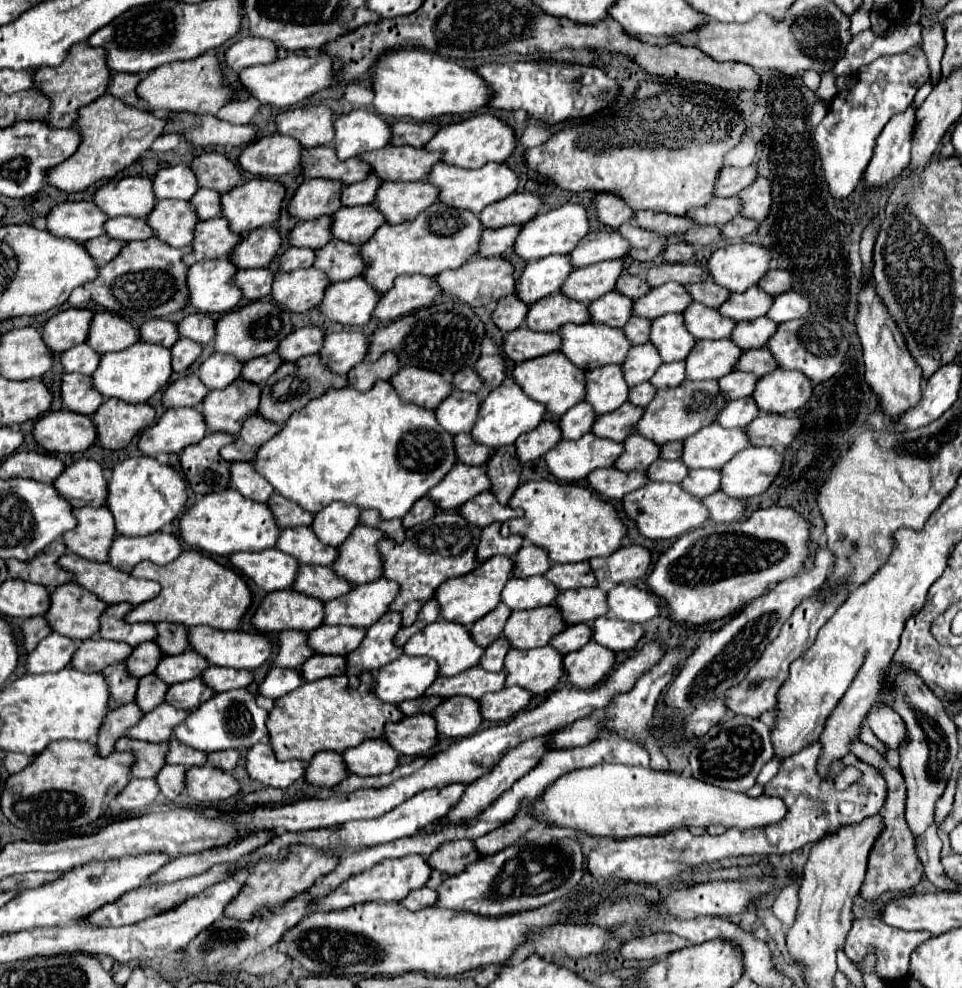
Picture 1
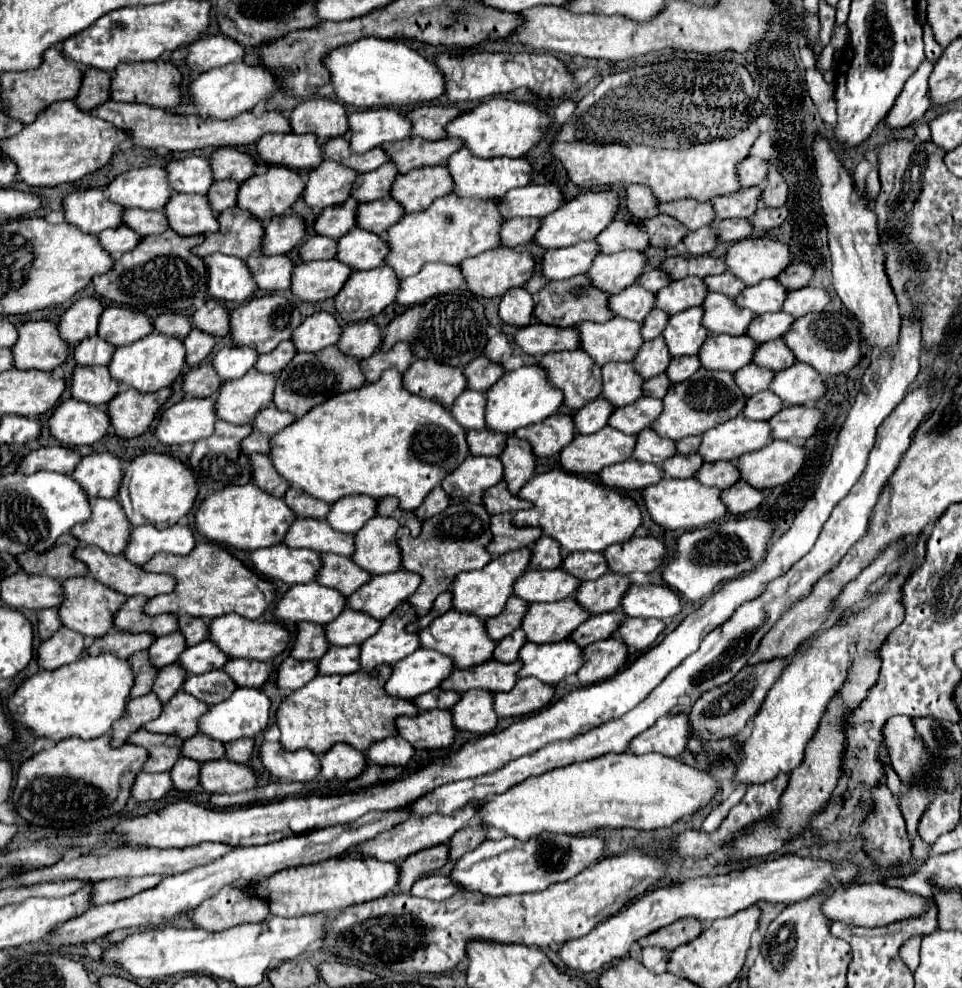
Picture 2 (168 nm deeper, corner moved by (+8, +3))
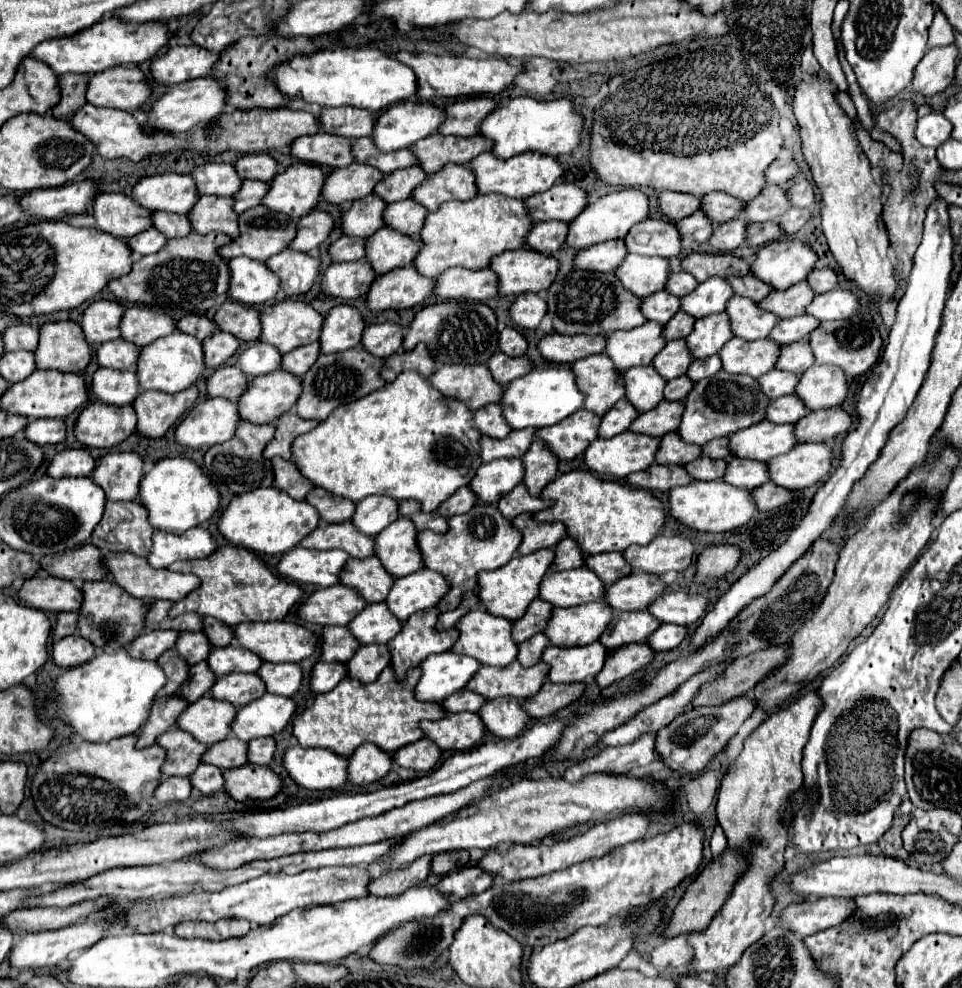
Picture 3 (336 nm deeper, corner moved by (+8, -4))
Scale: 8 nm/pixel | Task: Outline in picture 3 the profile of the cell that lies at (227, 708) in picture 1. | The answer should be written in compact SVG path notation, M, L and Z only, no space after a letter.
M266 693L262 699L254 699L240 707L236 711L234 723L230 723L230 729L234 731L234 737L242 741L272 737L286 727L294 715L294 709L296 705L290 697Z

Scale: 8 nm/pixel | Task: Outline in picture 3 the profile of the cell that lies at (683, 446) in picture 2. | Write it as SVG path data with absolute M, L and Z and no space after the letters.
M714 439L710 443L706 443L706 447L702 449L702 455L710 457L710 459L726 459L728 455L728 439Z

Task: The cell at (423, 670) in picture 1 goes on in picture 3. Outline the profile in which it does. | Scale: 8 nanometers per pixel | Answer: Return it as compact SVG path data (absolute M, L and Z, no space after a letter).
M446 651L426 657L418 667L420 679L414 685L414 697L418 701L440 703L448 695L464 689L468 679L480 669L480 663L472 657Z

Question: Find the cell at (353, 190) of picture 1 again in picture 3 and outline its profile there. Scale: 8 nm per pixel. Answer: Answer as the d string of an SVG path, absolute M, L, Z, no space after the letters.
M406 167L398 169L390 175L386 175L378 185L374 187L374 195L380 199L408 199L412 189L426 179L426 173L420 167Z

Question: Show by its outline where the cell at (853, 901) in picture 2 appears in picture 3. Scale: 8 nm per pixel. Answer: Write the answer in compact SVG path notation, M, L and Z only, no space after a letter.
M808 899L798 905L786 907L780 915L780 923L786 923L800 937L814 935L824 931L826 927L836 927L842 919L850 919L854 915L852 899Z

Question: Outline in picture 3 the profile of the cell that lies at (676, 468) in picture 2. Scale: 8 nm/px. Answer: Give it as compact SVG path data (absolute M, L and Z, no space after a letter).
M698 457L690 463L686 463L686 471L690 477L696 481L716 481L722 477L726 467L724 459L708 459L708 457Z

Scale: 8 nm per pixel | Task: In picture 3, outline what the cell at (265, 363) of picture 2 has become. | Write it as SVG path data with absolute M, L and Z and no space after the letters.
M316 341L316 343L304 345L304 347L298 347L298 349L290 351L290 353L286 353L282 357L280 367L284 371L300 377L300 375L304 375L312 367L312 363L318 359L318 355L320 355L320 351L318 351L318 341Z

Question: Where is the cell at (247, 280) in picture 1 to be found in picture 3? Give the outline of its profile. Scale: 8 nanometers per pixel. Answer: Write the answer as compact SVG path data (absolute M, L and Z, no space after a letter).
M290 249L272 255L266 261L266 265L270 267L270 271L274 271L274 275L278 275L282 283L282 293L288 297L306 293L318 279L318 271L320 271L318 259L310 257L308 253L290 251Z

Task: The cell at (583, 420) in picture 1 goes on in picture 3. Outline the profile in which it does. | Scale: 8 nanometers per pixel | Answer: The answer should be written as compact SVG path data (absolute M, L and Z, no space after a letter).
M620 399L604 417L602 417L602 423L598 427L598 437L614 437L622 431L628 429L628 425L638 417L638 411L626 401L626 399Z

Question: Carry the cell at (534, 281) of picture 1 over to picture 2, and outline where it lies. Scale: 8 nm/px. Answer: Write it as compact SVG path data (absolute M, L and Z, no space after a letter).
M596 240L574 244L570 248L554 248L544 256L542 272L548 280L564 280L570 276L586 274L600 254L600 246Z

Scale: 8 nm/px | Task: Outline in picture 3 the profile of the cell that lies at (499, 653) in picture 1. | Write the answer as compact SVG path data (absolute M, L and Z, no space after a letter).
M538 633L534 635L532 639L528 639L526 643L520 643L518 645L518 655L516 655L516 661L522 663L522 667L532 667L534 663L540 661L540 655L544 651L544 647L548 645L548 639Z

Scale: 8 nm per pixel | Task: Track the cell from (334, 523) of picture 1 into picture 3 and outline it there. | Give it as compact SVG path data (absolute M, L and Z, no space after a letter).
M372 495L356 503L356 511L352 515L352 523L364 535L378 535L384 527L388 527L394 519L398 519L398 501L382 495Z

